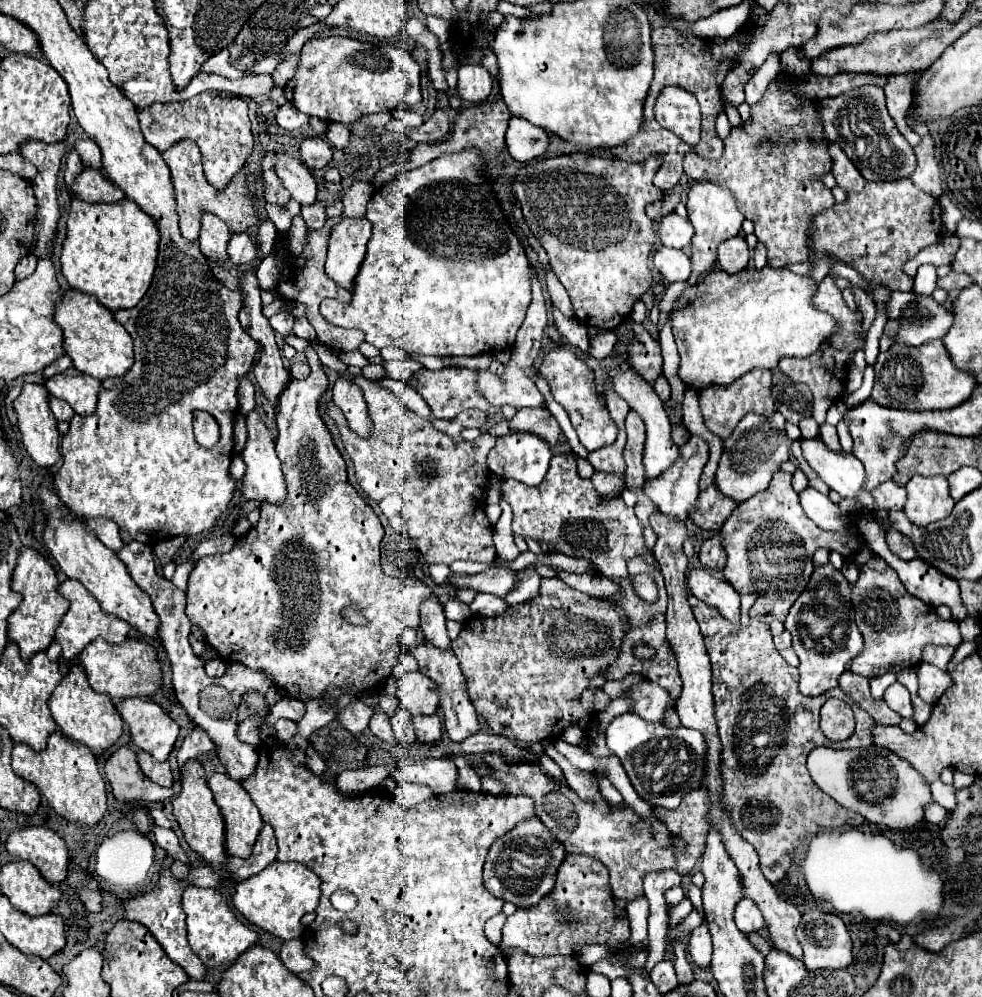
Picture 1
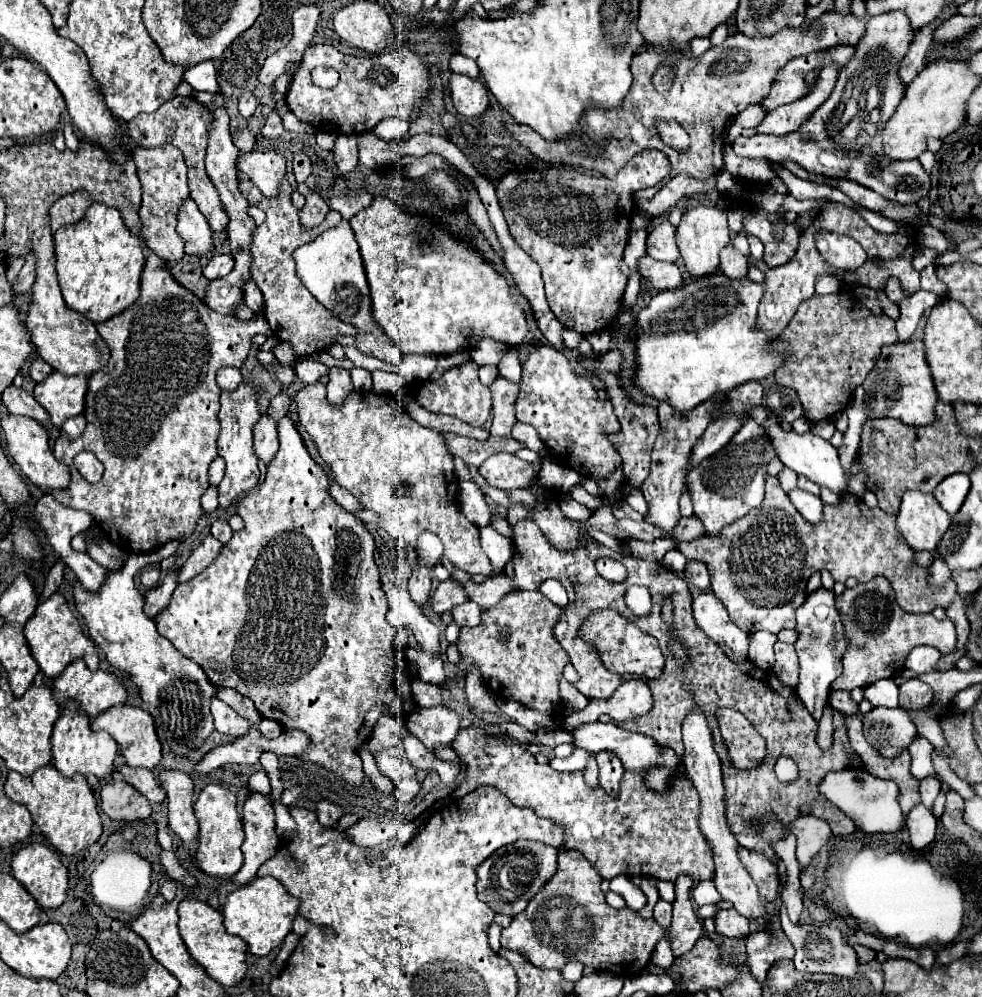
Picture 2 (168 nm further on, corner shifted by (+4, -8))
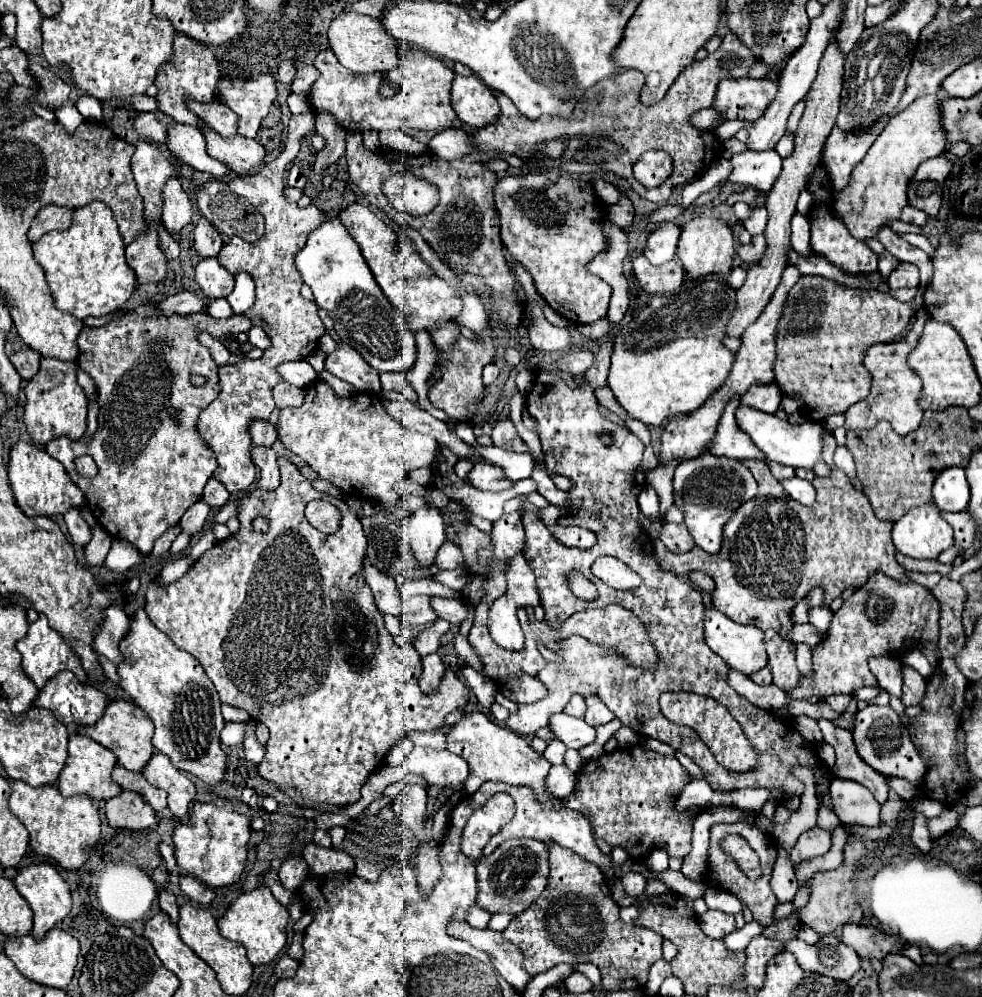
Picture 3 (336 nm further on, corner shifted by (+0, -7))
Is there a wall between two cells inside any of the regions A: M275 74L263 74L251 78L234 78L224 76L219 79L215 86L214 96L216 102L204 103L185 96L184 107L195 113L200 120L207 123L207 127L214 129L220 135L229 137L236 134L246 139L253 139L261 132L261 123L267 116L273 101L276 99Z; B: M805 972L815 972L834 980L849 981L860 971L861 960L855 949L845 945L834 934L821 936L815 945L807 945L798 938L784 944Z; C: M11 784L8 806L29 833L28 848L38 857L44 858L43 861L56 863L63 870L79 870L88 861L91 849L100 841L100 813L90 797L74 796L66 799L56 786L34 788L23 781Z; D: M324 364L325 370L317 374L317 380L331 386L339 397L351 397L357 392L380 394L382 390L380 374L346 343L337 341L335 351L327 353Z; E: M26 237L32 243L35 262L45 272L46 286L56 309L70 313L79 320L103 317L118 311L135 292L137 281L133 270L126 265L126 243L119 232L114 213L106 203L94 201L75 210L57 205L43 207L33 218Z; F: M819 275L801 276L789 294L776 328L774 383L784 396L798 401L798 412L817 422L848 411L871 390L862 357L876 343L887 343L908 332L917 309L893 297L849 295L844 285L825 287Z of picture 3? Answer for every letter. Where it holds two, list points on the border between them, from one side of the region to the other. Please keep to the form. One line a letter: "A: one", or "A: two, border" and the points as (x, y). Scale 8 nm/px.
A: two, border (216, 102), (224, 104), (237, 117), (237, 133)
B: one
C: one
D: two, border (325, 370), (349, 382), (358, 391)
E: two, border (73, 210), (69, 225), (64, 230), (49, 230), (32, 243)
F: one

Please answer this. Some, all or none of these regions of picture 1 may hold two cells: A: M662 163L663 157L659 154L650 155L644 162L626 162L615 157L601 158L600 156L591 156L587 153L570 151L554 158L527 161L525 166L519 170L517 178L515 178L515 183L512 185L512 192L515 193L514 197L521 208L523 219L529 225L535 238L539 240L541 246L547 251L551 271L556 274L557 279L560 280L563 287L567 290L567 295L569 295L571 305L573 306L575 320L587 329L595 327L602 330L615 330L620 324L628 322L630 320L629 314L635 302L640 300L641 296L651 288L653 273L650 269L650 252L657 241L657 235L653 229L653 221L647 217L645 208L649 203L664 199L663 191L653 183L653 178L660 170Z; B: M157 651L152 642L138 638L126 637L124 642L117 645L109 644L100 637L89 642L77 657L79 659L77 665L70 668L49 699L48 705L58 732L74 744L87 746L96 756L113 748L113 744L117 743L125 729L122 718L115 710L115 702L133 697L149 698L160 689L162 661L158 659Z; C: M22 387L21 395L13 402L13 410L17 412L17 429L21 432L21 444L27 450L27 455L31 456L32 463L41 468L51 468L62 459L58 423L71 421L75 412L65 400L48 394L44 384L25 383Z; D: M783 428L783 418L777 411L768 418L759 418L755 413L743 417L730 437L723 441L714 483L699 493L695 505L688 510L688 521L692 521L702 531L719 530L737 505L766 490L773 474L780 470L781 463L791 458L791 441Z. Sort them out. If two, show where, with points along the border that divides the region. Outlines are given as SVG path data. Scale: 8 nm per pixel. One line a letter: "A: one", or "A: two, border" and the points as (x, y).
A: one
B: two, border (78, 663), (84, 671), (88, 683), (98, 693), (105, 693), (114, 702)
C: two, border (48, 394), (48, 407), (58, 422)
D: two, border (714, 482), (715, 486), (722, 493), (737, 504)

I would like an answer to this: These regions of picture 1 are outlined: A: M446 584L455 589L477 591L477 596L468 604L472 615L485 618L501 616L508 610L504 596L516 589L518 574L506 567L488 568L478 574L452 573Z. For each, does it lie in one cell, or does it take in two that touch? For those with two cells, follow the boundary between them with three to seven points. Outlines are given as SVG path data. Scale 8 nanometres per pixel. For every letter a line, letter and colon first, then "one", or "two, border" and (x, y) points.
A: two, border (477, 593), (488, 592), (503, 598)

